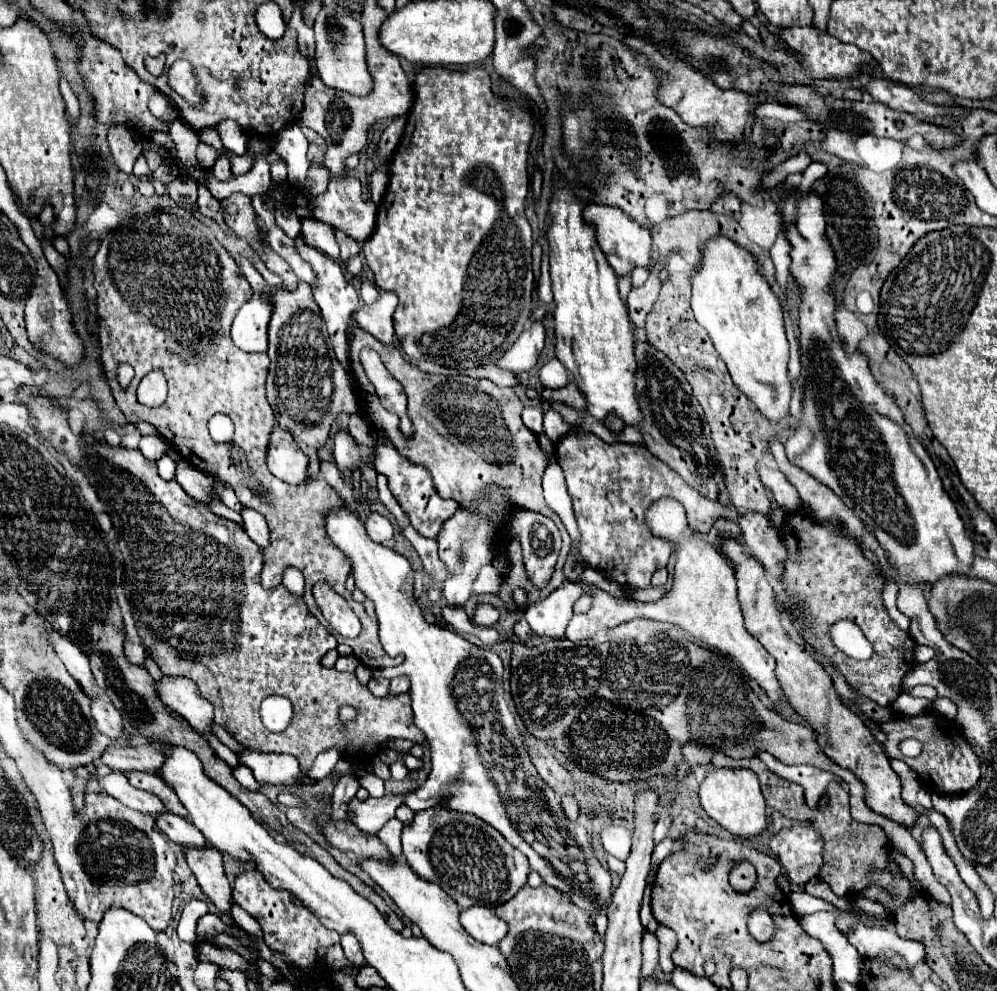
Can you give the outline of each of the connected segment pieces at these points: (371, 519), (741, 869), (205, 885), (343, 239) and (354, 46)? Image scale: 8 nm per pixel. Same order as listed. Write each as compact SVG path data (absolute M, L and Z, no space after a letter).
M371 513L365 521L365 529L367 529L367 535L375 541L375 543L381 543L381 545L387 545L393 541L393 535L395 535L395 529L391 525L391 521L379 513Z
M747 859L733 861L729 871L729 885L735 891L743 891L743 893L751 891L755 885L755 867Z
M185 849L185 859L209 901L217 907L221 915L231 913L233 897L231 887L223 871L221 853L217 849Z
M335 229L335 239L337 239L339 247L341 247L341 259L343 259L343 261L347 261L351 255L357 255L357 253L359 253L359 245L357 245L357 241L351 239L347 233Z
M323 7L323 11L317 15L315 23L315 39L317 39L317 69L319 77L327 87L347 91L355 97L365 97L373 91L373 81L371 73L367 69L367 59L365 59L365 39L363 39L363 29L361 23L355 19L341 19L339 13L335 13L329 7Z

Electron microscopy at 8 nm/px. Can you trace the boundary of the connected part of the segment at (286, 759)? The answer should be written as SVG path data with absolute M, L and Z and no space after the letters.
M247 749L239 755L239 761L253 771L257 781L275 787L295 787L297 779L303 775L297 759L287 753L259 753Z

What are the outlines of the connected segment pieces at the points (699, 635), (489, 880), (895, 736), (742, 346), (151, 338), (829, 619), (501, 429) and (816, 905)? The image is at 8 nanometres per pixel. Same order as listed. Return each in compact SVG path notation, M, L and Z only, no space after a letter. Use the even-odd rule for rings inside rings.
M663 499L651 505L647 511L647 523L651 525L651 531L659 537L667 537L675 541L675 553L677 553L677 565L673 576L673 587L665 595L663 601L657 603L619 603L605 591L597 589L591 595L591 609L585 615L573 615L565 637L571 641L593 637L599 629L611 629L619 623L631 619L631 617L645 617L653 621L667 621L673 625L679 625L687 633L691 633L695 639L719 649L726 656L731 656L744 672L753 681L759 683L759 687L769 695L769 699L775 705L783 703L783 689L775 677L775 659L769 655L769 651L745 629L743 613L737 599L737 583L735 583L735 569L731 563L721 555L711 543L707 543L703 537L695 537L691 529L687 529L687 517L683 513L683 507L677 501Z
M443 807L417 813L415 821L403 827L403 857L421 879L437 883L461 909L473 905L495 909L509 901L529 875L527 857L509 845L497 829L473 815L451 813Z
M925 711L915 717L895 717L891 721L881 723L883 733L887 735L885 743L885 753L891 759L901 759L905 761L915 773L919 773L921 783L935 793L961 793L969 791L981 775L981 765L979 765L979 755L971 749L969 741L963 737L959 725L955 721L945 719L937 711ZM915 737L923 743L923 751L917 759L905 759L903 753L899 751L899 741Z
M715 237L701 249L701 255L703 265L693 275L691 309L695 319L709 333L737 389L751 399L763 417L779 423L789 415L791 399L791 381L787 375L789 343L779 299L757 271L755 257L733 241Z
M195 225L195 229L187 231L187 235L175 239L175 237L159 237L159 245L155 245L155 239L147 233L137 233L133 227L119 227L115 231L109 231L105 239L101 241L101 247L93 257L93 273L95 273L95 289L97 289L97 311L99 311L99 339L101 339L101 359L105 365L107 381L113 389L113 397L127 417L129 423L145 421L153 425L159 435L185 459L187 463L195 465L197 469L213 475L221 483L229 485L235 495L239 497L243 507L251 507L257 513L261 513L267 519L269 531L271 531L271 545L265 549L265 563L261 573L261 585L265 589L273 589L281 585L283 571L287 567L295 567L305 577L305 603L309 609L313 609L313 595L311 587L317 581L329 583L339 595L343 595L355 615L361 619L363 629L357 635L357 639L345 639L339 633L333 631L339 643L345 643L353 649L355 657L371 667L393 667L403 663L403 655L389 657L377 637L377 625L375 619L369 617L359 601L353 599L353 595L347 591L345 581L351 573L351 561L343 555L341 549L337 549L325 531L325 515L331 507L339 507L341 499L329 487L327 481L315 479L309 481L305 487L291 487L277 477L273 477L267 469L265 457L269 447L269 437L275 429L275 415L265 399L265 379L269 371L269 359L267 353L245 353L239 347L233 345L229 329L231 321L235 319L235 313L239 307L251 299L251 287L241 277L241 269L235 263L235 259L227 253L227 249L215 239L211 229L207 225ZM119 363L129 363L135 369L135 377L127 391L121 391L115 379L115 371ZM153 369L161 369L167 377L169 385L169 397L159 407L145 407L137 401L137 385L139 381L151 373ZM215 413L225 413L231 417L235 425L235 435L227 443L215 443L207 431L207 421Z
M805 511L787 513L781 529L783 543L789 551L789 557L783 563L783 603L791 615L791 625L797 637L817 655L827 655L833 667L845 675L849 687L859 691L855 693L857 697L867 697L879 707L889 709L901 693L905 673L913 667L915 641L907 631L901 631L893 623L883 607L883 573L863 557L861 545L855 539L843 537L835 527L839 525L833 519L817 521ZM839 619L853 619L861 627L875 649L875 657L853 661L843 653L843 659L839 659L839 649L829 637L829 627Z
M355 319L349 321L349 341L351 341L351 371L353 371L357 385L359 385L359 397L363 401L361 403L363 415L371 421L371 425L377 431L391 437L391 441L397 445L397 449L405 457L409 457L415 463L425 465L431 471L435 487L443 499L455 499L461 507L475 511L477 509L475 501L479 499L479 495L487 493L487 489L507 489L507 503L511 505L511 509L535 511L535 513L541 513L541 515L545 515L557 523L561 537L563 537L559 561L557 561L557 567L555 567L555 573L553 573L549 587L535 589L531 585L531 581L527 579L527 573L523 567L519 539L509 535L505 519L497 521L497 527L499 527L497 545L503 543L503 547L507 551L507 561L509 561L509 569L503 575L503 589L499 591L497 597L503 601L507 613L525 611L525 607L519 607L511 599L509 591L513 587L523 587L527 591L527 597L529 597L527 603L529 605L539 601L539 599L545 599L557 587L561 587L561 583L565 581L563 563L567 559L571 539L569 539L569 533L563 527L561 519L557 517L557 513L553 513L543 499L541 477L543 477L543 471L547 467L547 459L539 447L535 433L531 433L521 421L523 403L519 401L515 391L497 387L489 379L473 379L467 375L441 377L441 375L423 373L419 367L411 365L395 345L383 345L381 341L375 341L375 337L371 337L369 333L355 329ZM363 347L375 349L381 355L389 373L403 385L403 389L407 393L407 415L415 427L415 435L411 441L407 441L401 435L399 417L395 413L389 413L381 405L373 383L367 379L363 365L361 365L361 359L359 359L359 351Z
M795 891L793 893L793 907L801 913L815 913L815 911L835 911L835 907L819 897L809 895L807 891Z

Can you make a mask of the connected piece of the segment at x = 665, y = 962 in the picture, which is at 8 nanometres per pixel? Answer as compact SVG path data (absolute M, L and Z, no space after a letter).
M663 925L655 931L655 935L659 939L659 967L665 975L669 975L675 969L675 963L671 961L671 955L677 947L677 935L669 927L663 927Z

